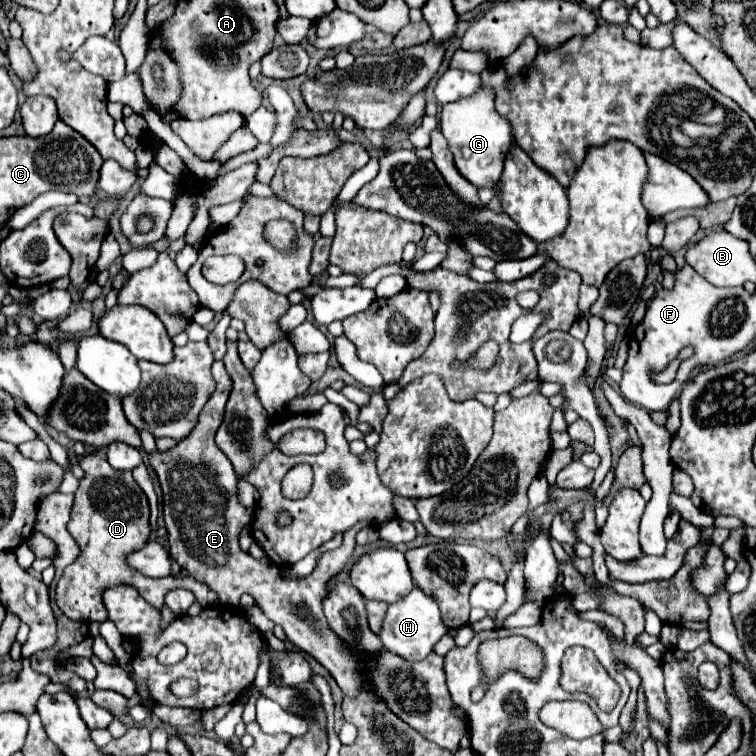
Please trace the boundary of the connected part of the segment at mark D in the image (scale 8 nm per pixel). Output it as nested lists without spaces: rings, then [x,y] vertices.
[[[88,454],[80,458],[80,466],[84,470],[84,478],[80,480],[80,486],[74,494],[74,506],[70,512],[68,532],[80,546],[80,556],[64,570],[62,578],[58,580],[56,588],[56,604],[58,608],[70,618],[70,620],[108,620],[108,610],[104,608],[104,592],[112,586],[134,586],[140,596],[154,606],[156,610],[162,610],[164,598],[174,588],[186,588],[192,590],[196,600],[208,608],[218,606],[216,594],[208,590],[202,582],[196,582],[192,578],[144,578],[142,574],[130,570],[126,566],[126,554],[142,548],[150,536],[150,524],[148,524],[148,498],[132,478],[130,470],[116,470],[108,466],[104,458],[98,454]]]

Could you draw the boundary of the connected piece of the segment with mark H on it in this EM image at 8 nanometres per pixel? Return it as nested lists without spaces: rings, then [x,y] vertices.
[[[412,590],[402,600],[388,606],[386,616],[382,620],[382,628],[378,632],[378,638],[382,644],[392,650],[394,654],[400,654],[404,660],[424,660],[432,650],[434,644],[448,632],[448,628],[440,620],[438,606],[432,598],[428,598],[422,590]]]

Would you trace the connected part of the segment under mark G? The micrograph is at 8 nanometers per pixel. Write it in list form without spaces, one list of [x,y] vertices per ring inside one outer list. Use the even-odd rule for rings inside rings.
[[[480,88],[468,98],[444,104],[440,112],[440,130],[448,140],[448,146],[454,154],[454,164],[460,174],[478,188],[494,188],[502,174],[502,162],[510,146],[510,126],[496,114],[492,90]]]

